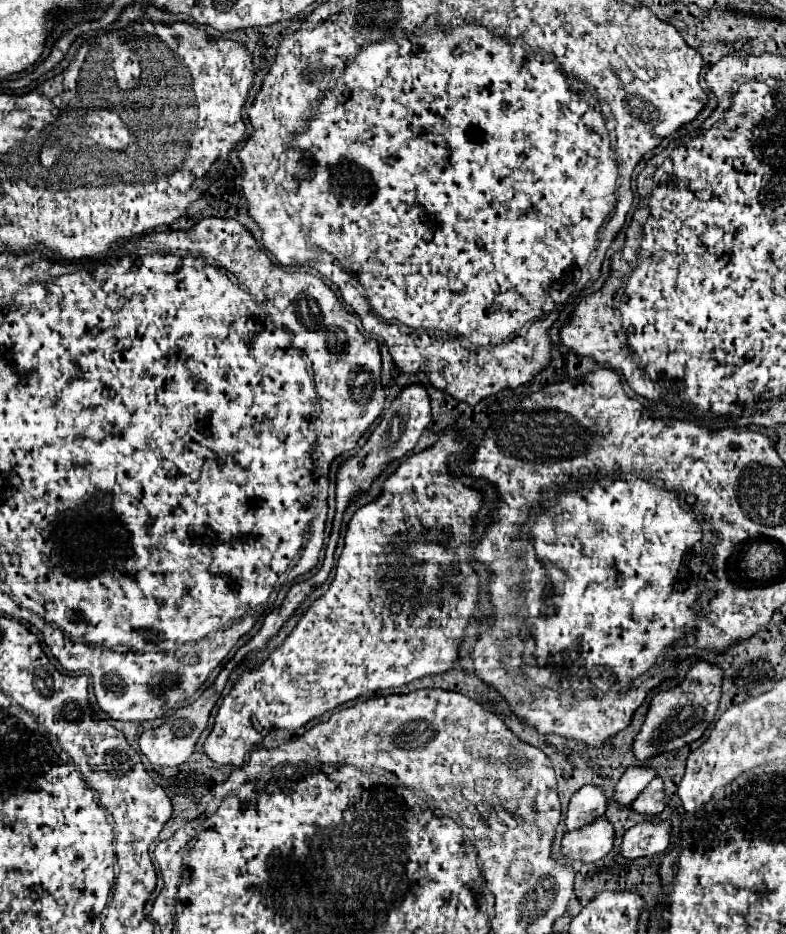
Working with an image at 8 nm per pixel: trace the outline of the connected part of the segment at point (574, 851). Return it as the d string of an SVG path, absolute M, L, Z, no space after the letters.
M603 815L581 829L569 831L563 837L561 851L571 859L581 859L591 863L605 857L613 849L613 843L615 843L615 827Z

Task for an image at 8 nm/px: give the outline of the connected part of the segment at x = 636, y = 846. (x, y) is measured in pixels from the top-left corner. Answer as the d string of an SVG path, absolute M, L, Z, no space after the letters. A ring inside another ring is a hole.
M641 821L623 835L621 855L625 859L649 857L669 847L673 825L669 821Z

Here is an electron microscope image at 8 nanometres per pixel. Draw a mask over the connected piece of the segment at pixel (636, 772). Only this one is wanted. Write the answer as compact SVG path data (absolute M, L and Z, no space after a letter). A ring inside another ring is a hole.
M627 767L615 787L615 799L623 805L631 805L631 801L635 801L645 785L649 785L655 777L657 771L653 767Z

